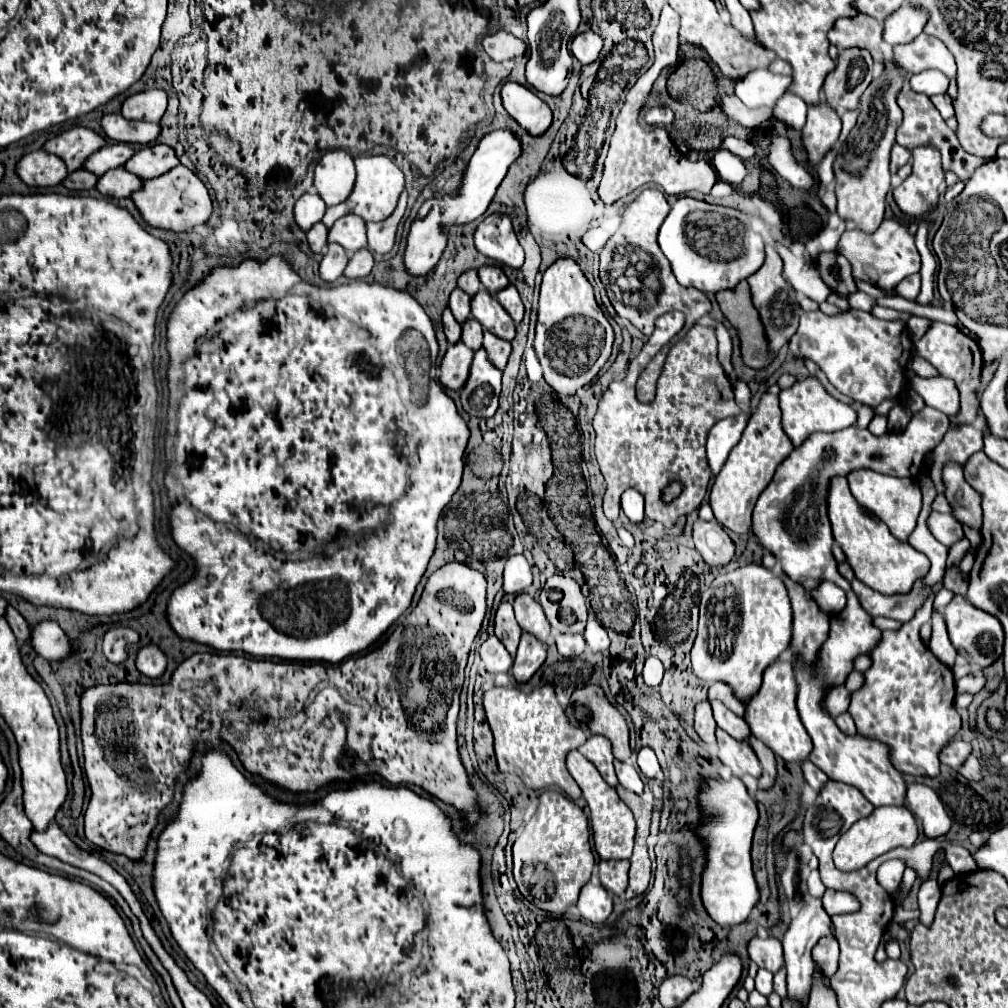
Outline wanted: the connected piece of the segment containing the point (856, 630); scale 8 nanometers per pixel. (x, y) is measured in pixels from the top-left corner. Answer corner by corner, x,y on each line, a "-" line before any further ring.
846,591
848,595
848,605
834,617
830,617
830,633
828,641
820,647
818,661
811,667
797,657
792,657
792,667
794,667
794,679
798,685
798,695
796,695
796,707
802,719
802,725
806,727
814,749
810,753
810,761
818,765
832,781
842,781
848,785
858,787
864,797
874,805
902,805
906,797
906,781
904,775
890,763
890,749
882,741
868,739
860,733
846,735
838,729
832,717
828,717
828,711
820,705
830,688
837,685
844,685
848,675
854,669
854,657
870,653
882,637
882,631
872,623
872,617
862,609
856,593

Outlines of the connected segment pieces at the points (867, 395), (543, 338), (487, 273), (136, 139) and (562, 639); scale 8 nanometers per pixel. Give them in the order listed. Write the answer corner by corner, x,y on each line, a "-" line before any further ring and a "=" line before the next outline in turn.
850,309
846,313
838,315
826,315
822,311
808,311
802,313
800,317
800,327
790,339
790,351
802,359
808,357
818,367
826,373
828,381
844,395
856,399
858,403
868,403
868,405
880,405
884,399
896,399
902,401
904,395
904,385
906,385
906,375
904,369
910,361
912,353
912,339
908,335
908,327
904,321
884,321
874,317
872,313
=
564,257
544,271
540,287
540,307
536,323
534,351
544,369
546,383
558,395
574,395
576,389
594,381
602,365
608,361
614,343
614,331
596,303
594,289
584,277
578,263
=
482,267
482,269
478,269
478,277
480,277
484,289
492,295
496,295
498,291
502,291
508,285
508,277
504,275
504,271
500,267
=
118,113
104,115
100,125
102,125
102,131
106,133
106,137
110,137
112,141
120,141
120,143
148,145
160,135
160,125
158,123
128,121
=
558,635
556,645
558,645
558,653
564,657
578,657
586,649
582,635

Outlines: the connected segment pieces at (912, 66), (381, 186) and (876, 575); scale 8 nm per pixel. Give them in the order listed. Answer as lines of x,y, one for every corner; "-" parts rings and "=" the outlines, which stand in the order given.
922,33
912,43
896,45
894,47
894,61
908,75
914,75
914,73
920,73
926,69
942,71
950,79
946,93
952,100
955,98
957,94
956,63
954,63
952,53
940,43
940,39
=
358,155
354,159
354,165
356,165
356,183
354,183
354,189
350,193
350,197
336,205
336,207
330,207
326,209
326,215
322,219
322,223
330,229
340,217
348,215
348,213
354,213
358,217
362,217
366,223
368,221
382,221
386,219
394,207
396,207
396,201
404,189
404,173
388,159
388,157
374,157
374,155
=
844,477
832,479
830,493
828,493
828,515
832,521
834,539
840,543
842,551
846,553
846,559
854,569
856,579
860,579
868,587
884,595
910,593
912,585
918,579
926,577
930,569
928,557
916,551
910,543
902,543
896,537
892,537
888,527
882,521
878,521
866,509
862,509
856,503
856,499
850,495
848,481

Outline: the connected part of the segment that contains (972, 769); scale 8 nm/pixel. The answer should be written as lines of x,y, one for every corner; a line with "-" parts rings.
970,755
968,761
964,763
964,767
960,767
960,773
972,781
982,781
982,767
980,767
980,761
978,757

